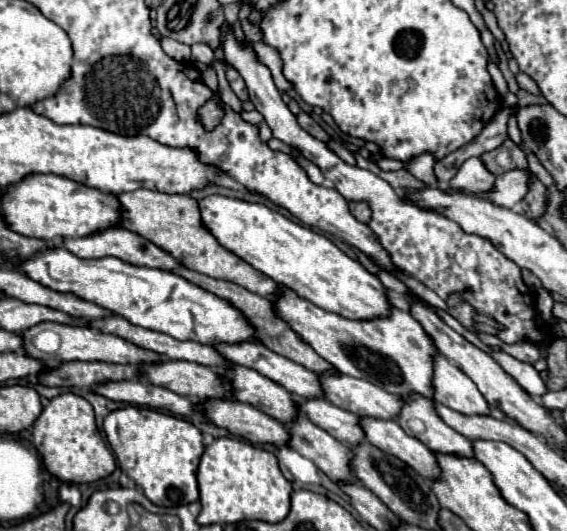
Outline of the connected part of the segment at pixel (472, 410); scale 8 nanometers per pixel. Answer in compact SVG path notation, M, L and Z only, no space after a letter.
M433 356L433 400L447 408L453 408L461 414L489 414L489 404L471 382L453 362L445 356Z

